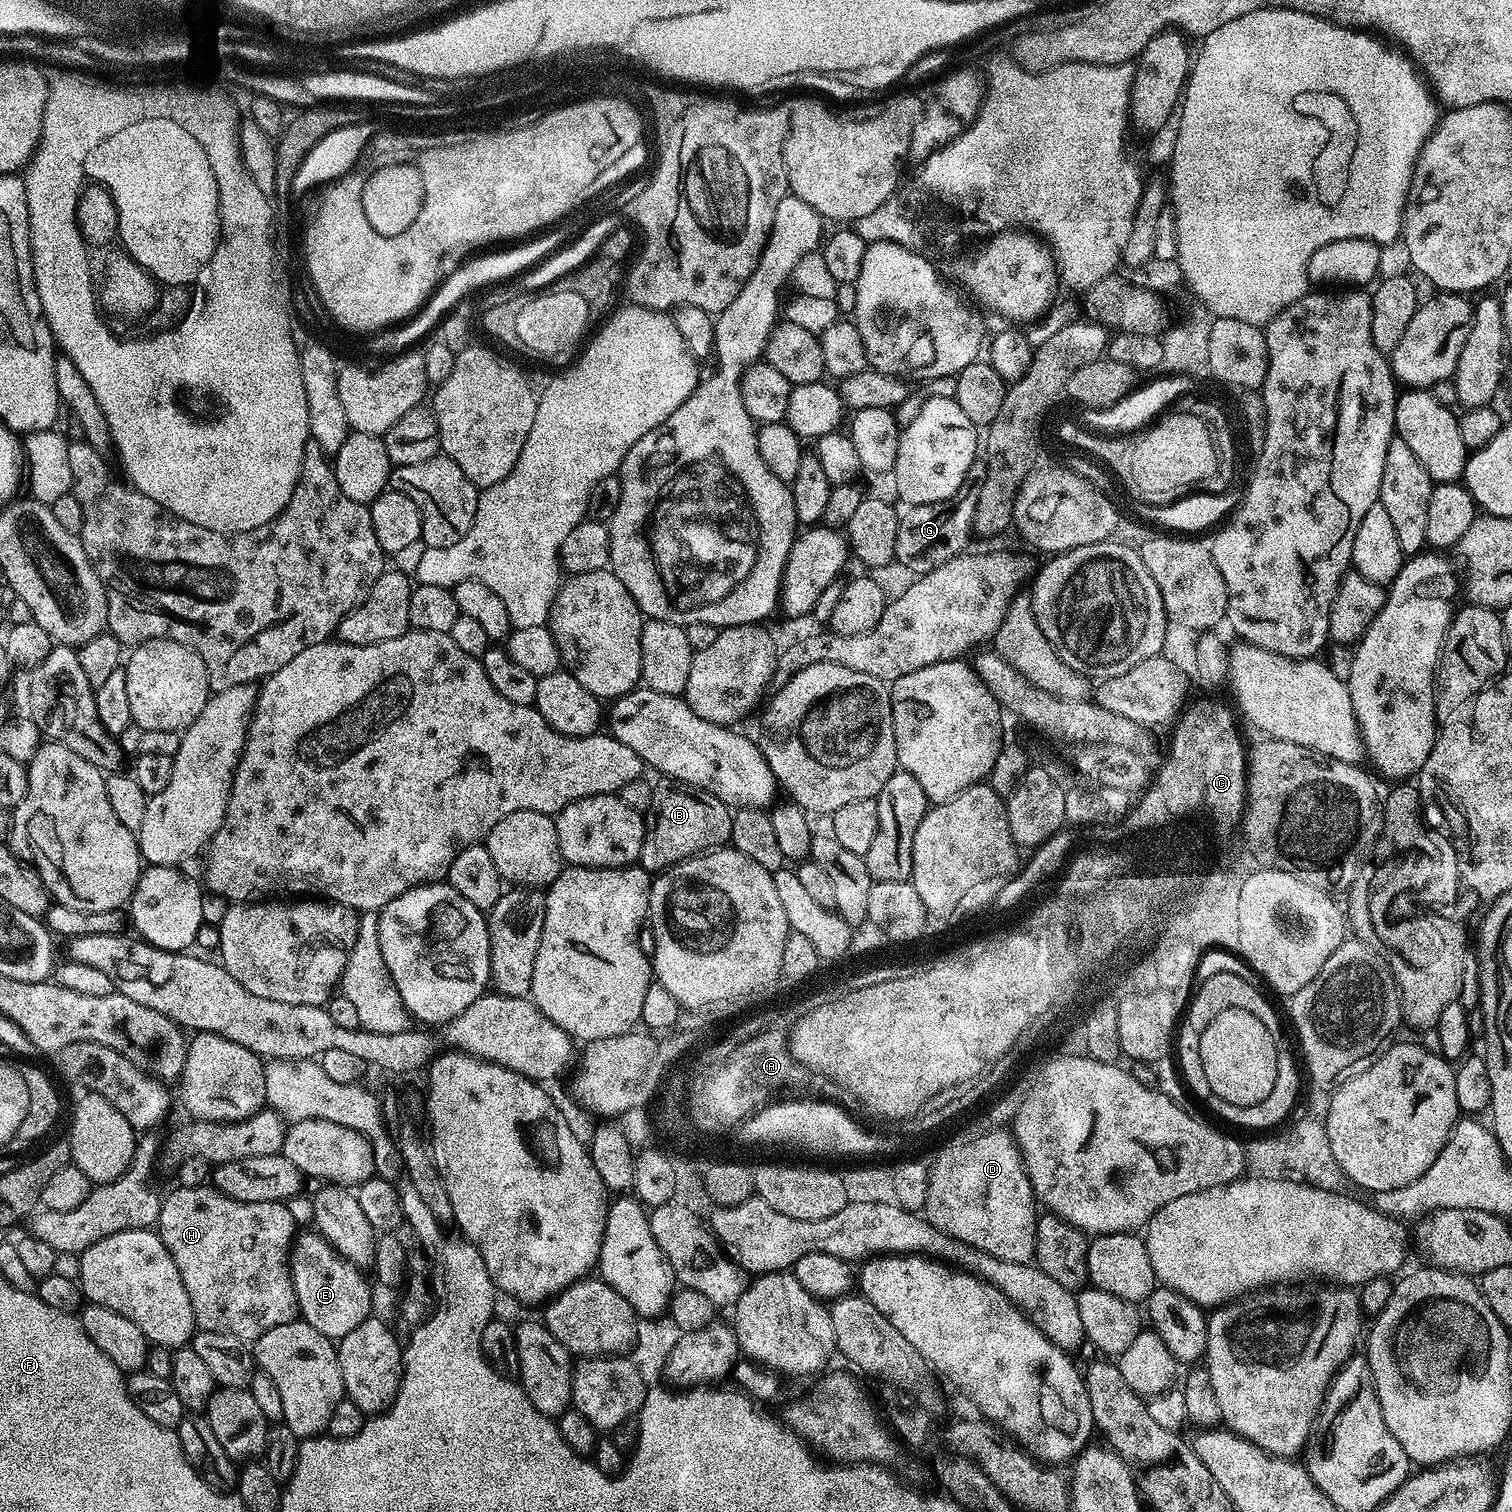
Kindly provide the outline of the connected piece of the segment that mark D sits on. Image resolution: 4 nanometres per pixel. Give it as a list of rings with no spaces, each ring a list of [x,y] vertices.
[[[1011,1131],[988,1133],[964,1146],[958,1146],[955,1142],[949,1143],[949,1148],[942,1149],[937,1154],[936,1161],[931,1161],[928,1177],[930,1190],[923,1215],[935,1228],[993,1255],[994,1258],[1000,1258],[1002,1262],[1033,1263],[1036,1254],[1038,1204],[1032,1195],[1028,1171],[1024,1169],[1024,1157],[1020,1155],[1020,1148],[1016,1145]]]

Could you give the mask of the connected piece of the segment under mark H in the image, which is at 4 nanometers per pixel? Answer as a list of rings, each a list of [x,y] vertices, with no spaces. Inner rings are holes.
[[[173,1187],[172,1193],[163,1197],[160,1205],[158,1235],[166,1250],[182,1274],[182,1286],[190,1294],[190,1306],[194,1310],[196,1327],[201,1332],[234,1334],[245,1342],[255,1342],[266,1330],[282,1326],[297,1319],[296,1295],[292,1275],[288,1273],[287,1254],[298,1226],[290,1218],[287,1203],[238,1202],[216,1191],[215,1187]]]

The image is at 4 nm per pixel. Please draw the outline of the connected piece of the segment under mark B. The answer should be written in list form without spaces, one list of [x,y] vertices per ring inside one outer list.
[[[671,778],[661,779],[661,784],[658,783],[652,789],[652,797],[648,803],[646,811],[643,813],[644,817],[644,837],[642,838],[640,859],[638,861],[639,867],[643,868],[649,874],[659,874],[666,868],[671,868],[673,864],[680,864],[684,860],[688,860],[691,856],[699,856],[709,850],[715,850],[725,842],[731,841],[732,838],[732,812],[729,805],[721,802],[714,794],[710,794],[706,790],[694,787],[693,784],[684,784],[680,780],[673,780]]]

